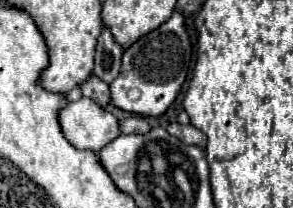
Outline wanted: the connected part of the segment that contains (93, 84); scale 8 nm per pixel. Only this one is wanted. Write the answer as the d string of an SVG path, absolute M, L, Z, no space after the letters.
M95 75L93 77L89 77L83 85L81 85L81 91L83 91L83 95L85 97L89 97L89 99L93 99L97 105L101 105L101 107L105 107L107 103L109 103L109 85L107 83L103 83L101 79L97 79Z

